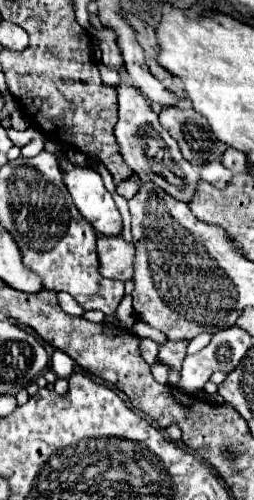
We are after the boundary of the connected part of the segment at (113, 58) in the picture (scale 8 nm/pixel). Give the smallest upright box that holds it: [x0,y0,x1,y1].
[96,29,124,71]

